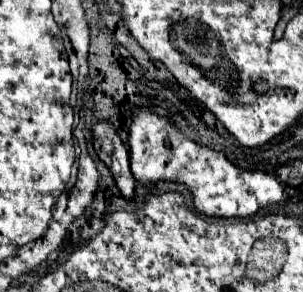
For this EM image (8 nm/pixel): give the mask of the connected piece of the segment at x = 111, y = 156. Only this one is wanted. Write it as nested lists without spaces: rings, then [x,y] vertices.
[[[98,122],[92,126],[92,144],[94,150],[98,152],[98,158],[112,170],[112,176],[116,180],[118,190],[126,200],[134,198],[134,174],[130,172],[130,162],[128,162],[128,148],[116,134],[114,126],[108,122]]]

